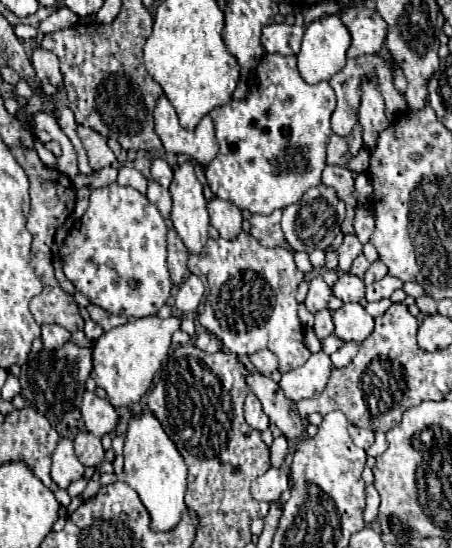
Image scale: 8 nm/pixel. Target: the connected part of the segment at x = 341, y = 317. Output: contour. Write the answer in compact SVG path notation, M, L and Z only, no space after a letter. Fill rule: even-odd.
M346 303L344 307L340 307L338 311L332 313L332 319L334 319L334 325L336 325L334 333L336 333L340 339L344 339L344 341L358 341L358 343L360 343L360 341L364 341L364 339L370 335L370 331L374 329L374 317L368 315L366 309L364 309L360 303Z

